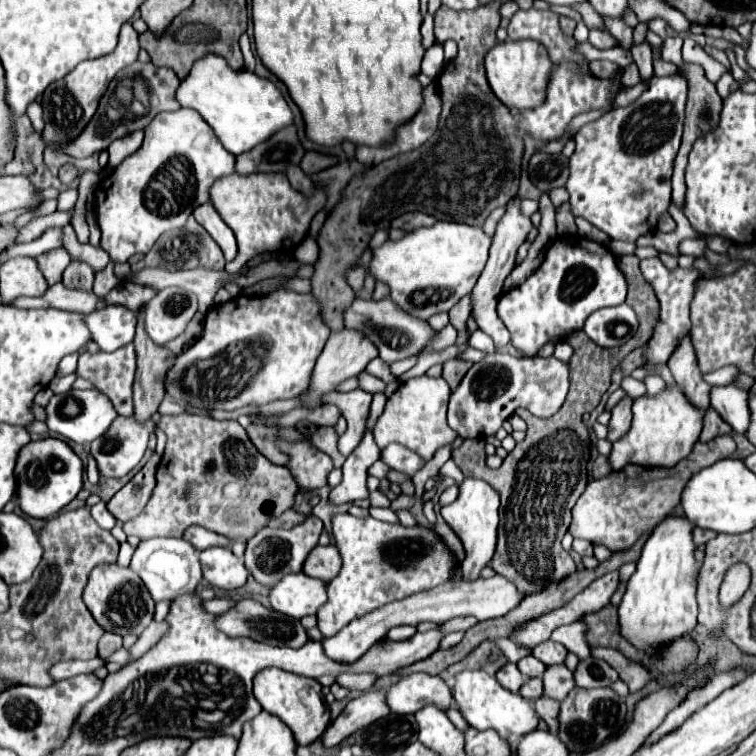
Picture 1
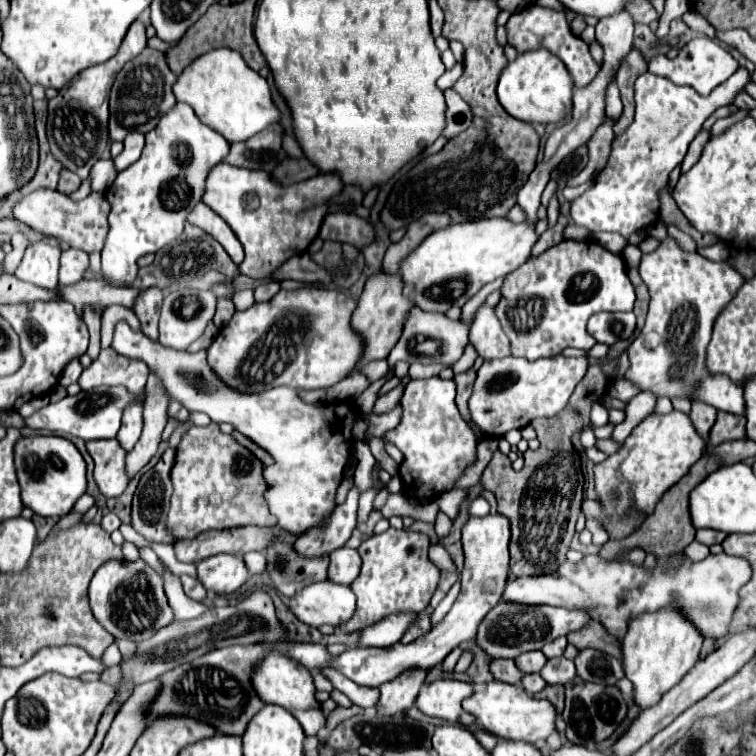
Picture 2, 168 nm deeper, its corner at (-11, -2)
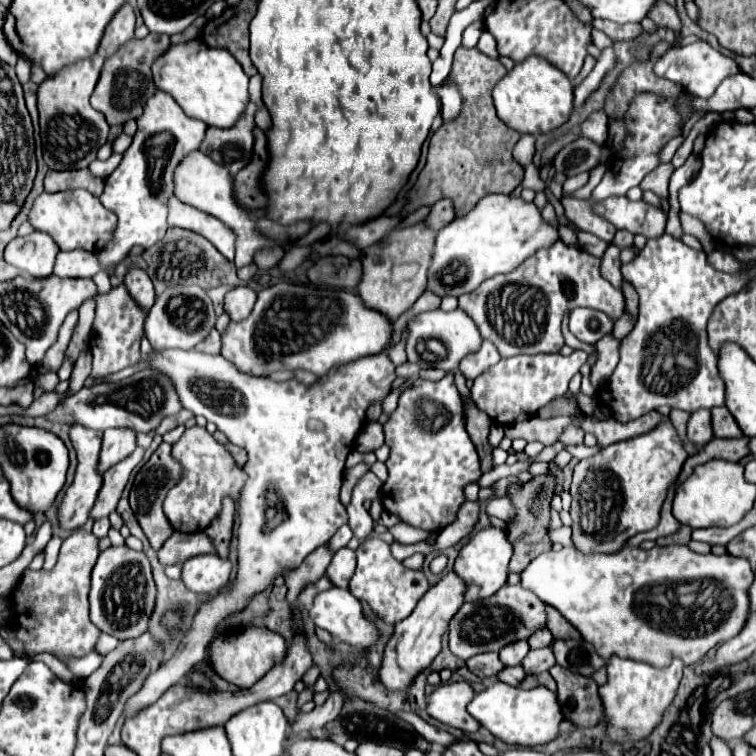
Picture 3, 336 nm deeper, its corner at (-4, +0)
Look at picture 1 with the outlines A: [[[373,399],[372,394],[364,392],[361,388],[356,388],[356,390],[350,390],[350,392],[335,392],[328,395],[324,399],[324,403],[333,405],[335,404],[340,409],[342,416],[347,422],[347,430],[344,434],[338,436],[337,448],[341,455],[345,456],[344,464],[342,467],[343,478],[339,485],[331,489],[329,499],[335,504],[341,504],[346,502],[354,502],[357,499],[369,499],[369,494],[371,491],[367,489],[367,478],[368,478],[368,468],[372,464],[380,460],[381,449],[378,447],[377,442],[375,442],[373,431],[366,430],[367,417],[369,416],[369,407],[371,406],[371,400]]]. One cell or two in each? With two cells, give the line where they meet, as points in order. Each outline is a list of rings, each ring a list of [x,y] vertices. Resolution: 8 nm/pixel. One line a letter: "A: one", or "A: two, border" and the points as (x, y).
A: two, border (365, 429), (357, 445), (345, 456)

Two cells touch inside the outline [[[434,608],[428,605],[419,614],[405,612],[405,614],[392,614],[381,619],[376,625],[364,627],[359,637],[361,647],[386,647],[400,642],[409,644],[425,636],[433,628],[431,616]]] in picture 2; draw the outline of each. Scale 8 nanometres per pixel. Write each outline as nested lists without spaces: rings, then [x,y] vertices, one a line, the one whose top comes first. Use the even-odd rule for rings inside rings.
[[[428,605],[427,608],[422,610],[415,617],[415,621],[412,621],[411,625],[408,625],[408,629],[404,632],[403,638],[400,638],[400,643],[409,644],[420,638],[420,636],[425,636],[433,628],[431,622],[431,616],[434,612],[434,608]]]
[[[405,612],[405,614],[392,614],[381,619],[376,625],[364,627],[359,637],[361,647],[386,647],[400,642],[404,632],[415,621],[418,614],[415,612]]]

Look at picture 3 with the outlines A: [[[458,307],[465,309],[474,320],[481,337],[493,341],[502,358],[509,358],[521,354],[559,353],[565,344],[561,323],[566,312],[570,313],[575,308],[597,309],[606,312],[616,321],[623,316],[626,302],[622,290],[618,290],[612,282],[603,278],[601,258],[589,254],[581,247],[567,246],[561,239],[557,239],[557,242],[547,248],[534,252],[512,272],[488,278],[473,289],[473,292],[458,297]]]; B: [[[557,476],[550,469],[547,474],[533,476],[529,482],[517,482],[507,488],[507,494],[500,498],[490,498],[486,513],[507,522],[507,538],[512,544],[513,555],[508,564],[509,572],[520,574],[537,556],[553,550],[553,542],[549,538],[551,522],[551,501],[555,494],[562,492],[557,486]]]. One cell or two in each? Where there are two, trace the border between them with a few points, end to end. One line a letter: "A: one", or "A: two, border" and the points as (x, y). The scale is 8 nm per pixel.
A: one
B: two, border (507, 495), (514, 510), (514, 515), (508, 522)

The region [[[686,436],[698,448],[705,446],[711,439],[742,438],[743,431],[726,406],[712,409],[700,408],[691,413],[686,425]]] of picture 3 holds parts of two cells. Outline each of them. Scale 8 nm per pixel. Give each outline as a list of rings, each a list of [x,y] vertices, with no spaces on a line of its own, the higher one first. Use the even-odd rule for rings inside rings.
[[[726,406],[712,408],[710,412],[714,438],[737,439],[744,436],[743,431],[739,428],[737,421]]]
[[[700,408],[691,413],[686,425],[686,436],[698,448],[713,439],[710,409]]]

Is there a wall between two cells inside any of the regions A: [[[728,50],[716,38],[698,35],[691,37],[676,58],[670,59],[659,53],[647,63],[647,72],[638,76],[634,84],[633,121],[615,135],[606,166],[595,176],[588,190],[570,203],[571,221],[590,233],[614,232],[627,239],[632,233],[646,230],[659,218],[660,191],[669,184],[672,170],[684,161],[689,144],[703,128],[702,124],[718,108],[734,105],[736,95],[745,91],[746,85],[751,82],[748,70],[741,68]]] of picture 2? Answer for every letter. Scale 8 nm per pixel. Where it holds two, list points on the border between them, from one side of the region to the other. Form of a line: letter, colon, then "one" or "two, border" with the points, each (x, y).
A: two, border (740, 68), (707, 95), (697, 93), (689, 85), (676, 84), (667, 77), (647, 72)

